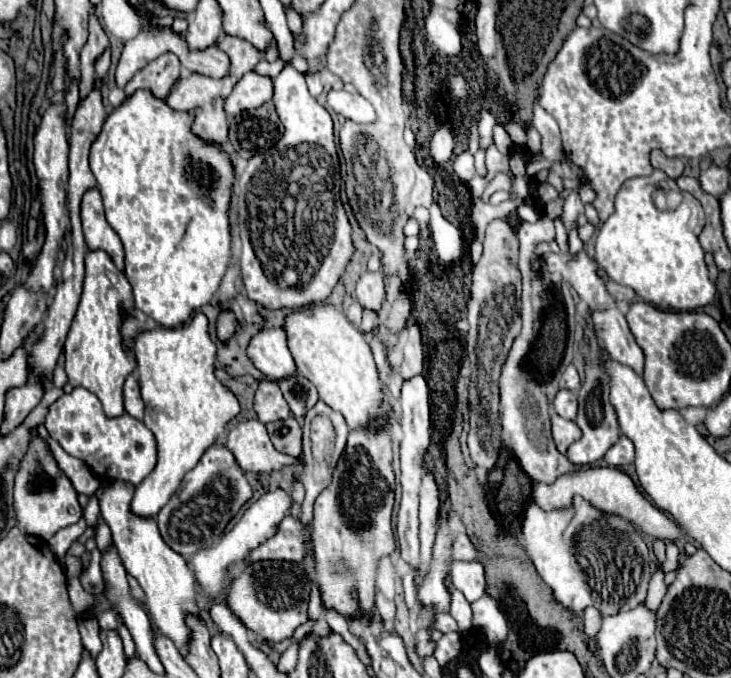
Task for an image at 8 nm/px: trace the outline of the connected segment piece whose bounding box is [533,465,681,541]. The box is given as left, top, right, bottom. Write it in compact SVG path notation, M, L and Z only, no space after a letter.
M583 467L577 469L573 473L567 473L563 477L559 477L555 483L547 485L547 483L537 483L535 491L533 491L533 499L545 509L545 511L553 511L559 507L571 507L571 499L575 495L581 495L583 499L587 499L595 509L607 513L607 515L619 515L623 519L627 519L629 523L633 523L639 531L655 537L655 539L667 539L667 541L677 541L681 537L681 529L675 521L671 521L663 511L659 511L633 483L633 479L619 467Z

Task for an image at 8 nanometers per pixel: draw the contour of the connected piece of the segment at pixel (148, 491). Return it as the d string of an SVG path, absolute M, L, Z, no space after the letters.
M201 311L181 327L157 327L139 333L133 351L145 401L143 423L157 439L159 459L155 469L135 489L131 511L141 517L155 517L177 491L183 475L199 463L201 455L225 431L225 425L239 415L239 401L215 377L217 347L209 335L209 321Z

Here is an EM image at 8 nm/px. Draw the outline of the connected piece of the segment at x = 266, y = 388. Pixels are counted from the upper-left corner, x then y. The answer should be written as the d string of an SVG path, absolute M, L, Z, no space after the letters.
M263 379L259 383L259 389L255 393L255 411L257 411L261 423L271 423L271 421L291 417L291 411L279 391L279 385L275 381L267 381L267 379Z

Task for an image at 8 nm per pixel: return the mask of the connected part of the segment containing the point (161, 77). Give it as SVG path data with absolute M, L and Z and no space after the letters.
M165 53L151 61L143 71L137 71L125 87L125 95L131 95L135 89L151 89L155 97L165 99L179 79L181 73L181 63L173 53Z

